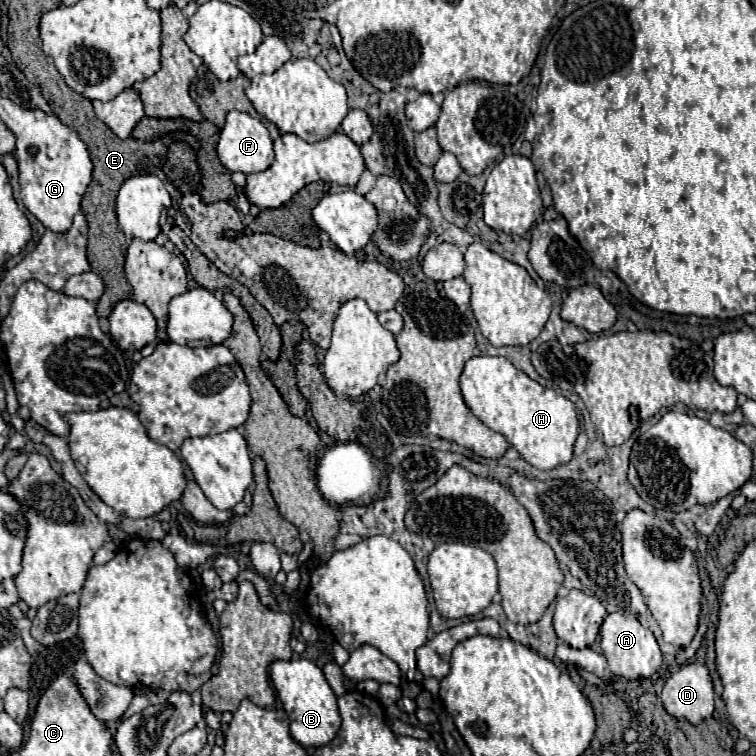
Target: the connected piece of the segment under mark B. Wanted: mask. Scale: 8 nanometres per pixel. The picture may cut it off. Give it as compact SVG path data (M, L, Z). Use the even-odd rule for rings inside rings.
M308 659L274 661L270 665L270 679L276 687L284 711L288 713L290 733L302 747L320 747L332 741L332 737L336 737L336 733L340 731L340 713L336 705L336 695L330 689L320 667L316 667Z

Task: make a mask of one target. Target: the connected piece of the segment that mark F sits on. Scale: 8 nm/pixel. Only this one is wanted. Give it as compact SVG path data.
M230 111L226 117L226 125L220 133L220 141L216 147L216 153L220 157L220 163L230 171L242 171L244 175L264 171L272 165L274 161L274 151L272 151L272 139L268 135L268 129L260 123L260 119L250 117L248 113L242 111Z

